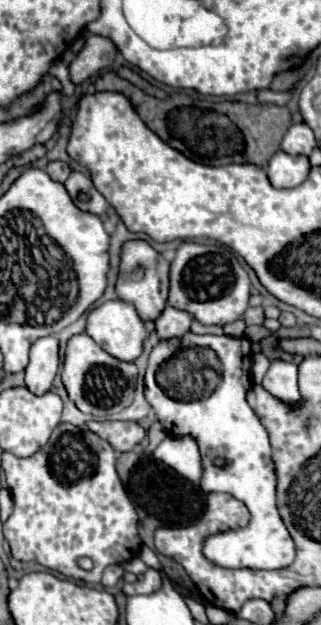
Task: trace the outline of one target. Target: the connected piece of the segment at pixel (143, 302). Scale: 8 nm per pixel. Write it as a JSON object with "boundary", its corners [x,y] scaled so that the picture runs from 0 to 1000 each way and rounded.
{"boundary":[[[442,382],[393,386],[380,392],[380,405],[374,405],[374,434],[368,434],[368,450],[361,450],[361,469],[380,482],[417,485],[442,514],[455,514],[455,510],[480,514],[480,510],[492,510],[492,504],[505,501],[505,494],[523,482],[523,434],[530,434],[530,418],[511,414],[455,386],[442,386]]]}

